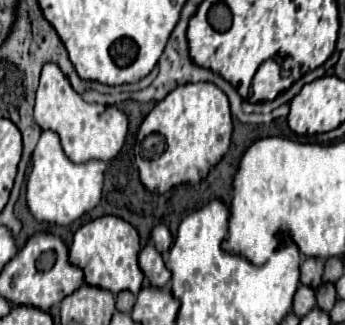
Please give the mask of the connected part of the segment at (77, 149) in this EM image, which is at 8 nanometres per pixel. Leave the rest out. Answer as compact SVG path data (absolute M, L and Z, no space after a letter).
M46 64L42 68L40 86L36 90L36 106L34 118L42 130L52 130L60 136L62 148L72 162L88 162L88 160L112 160L120 148L124 146L128 120L126 114L116 106L88 104L76 94L56 64Z

